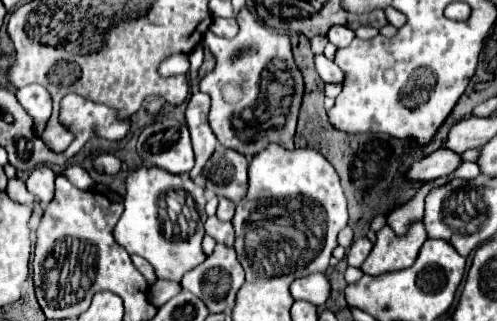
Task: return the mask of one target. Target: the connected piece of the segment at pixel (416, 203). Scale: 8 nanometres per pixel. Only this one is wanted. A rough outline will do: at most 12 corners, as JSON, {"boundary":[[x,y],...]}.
{"boundary":[[456,173],[428,182],[412,200],[388,216],[386,224],[404,236],[408,228],[422,218],[424,198],[428,190],[446,184]]}

